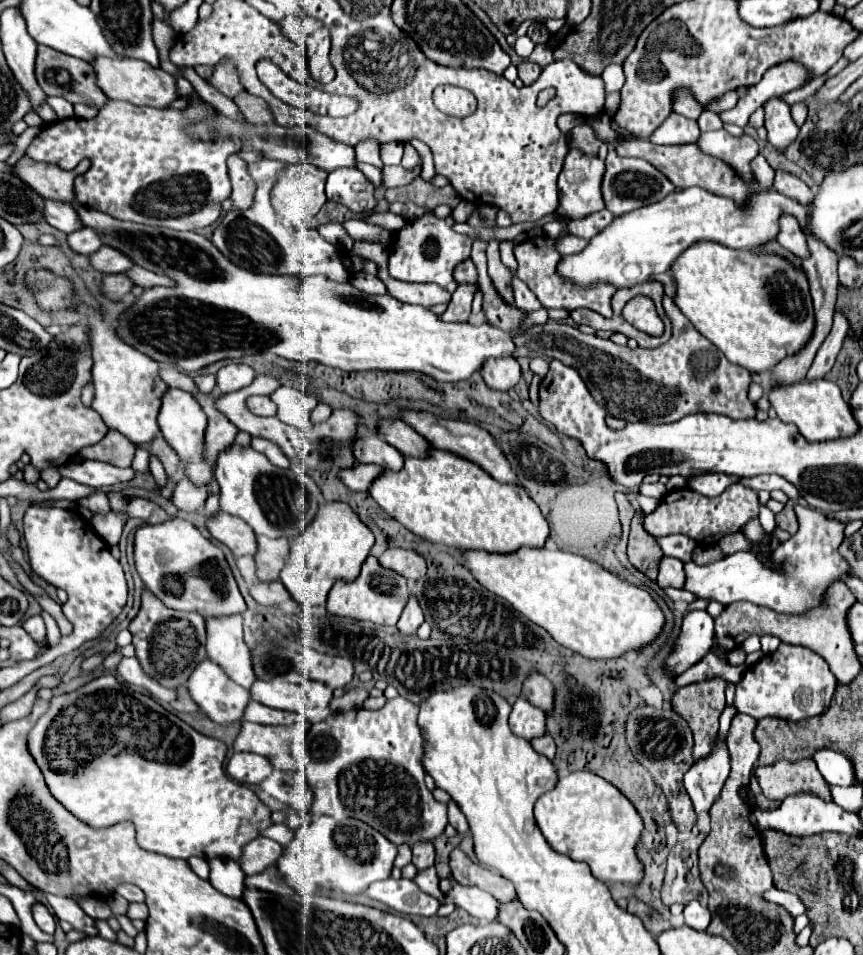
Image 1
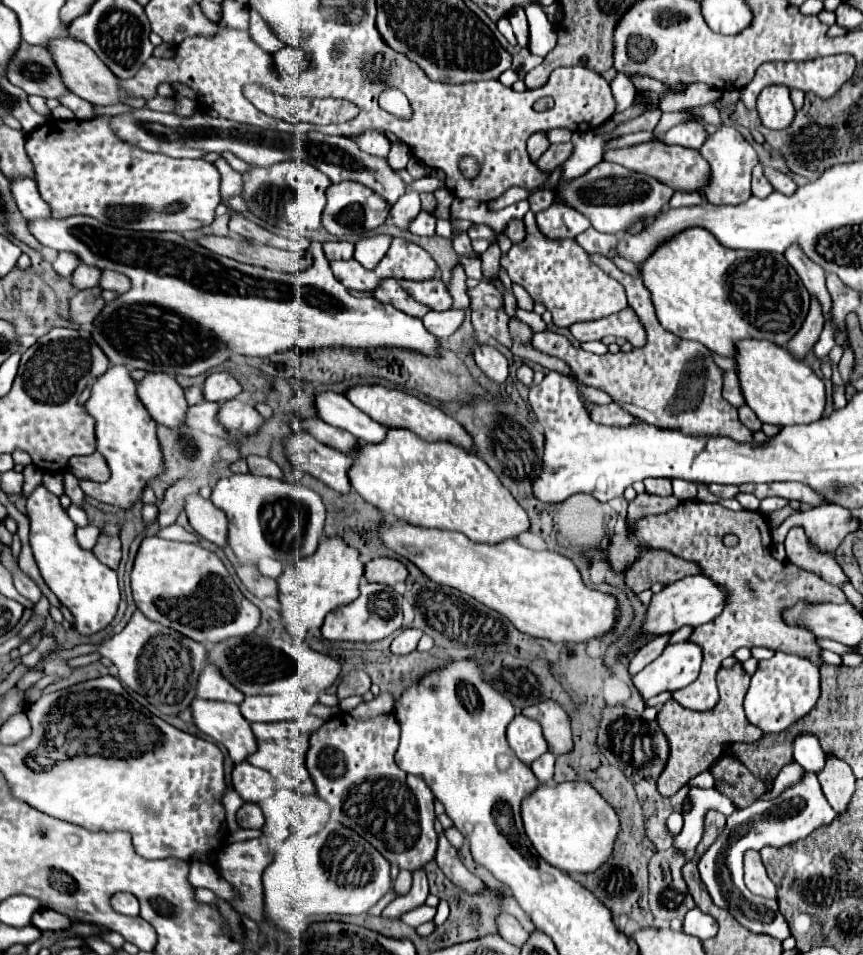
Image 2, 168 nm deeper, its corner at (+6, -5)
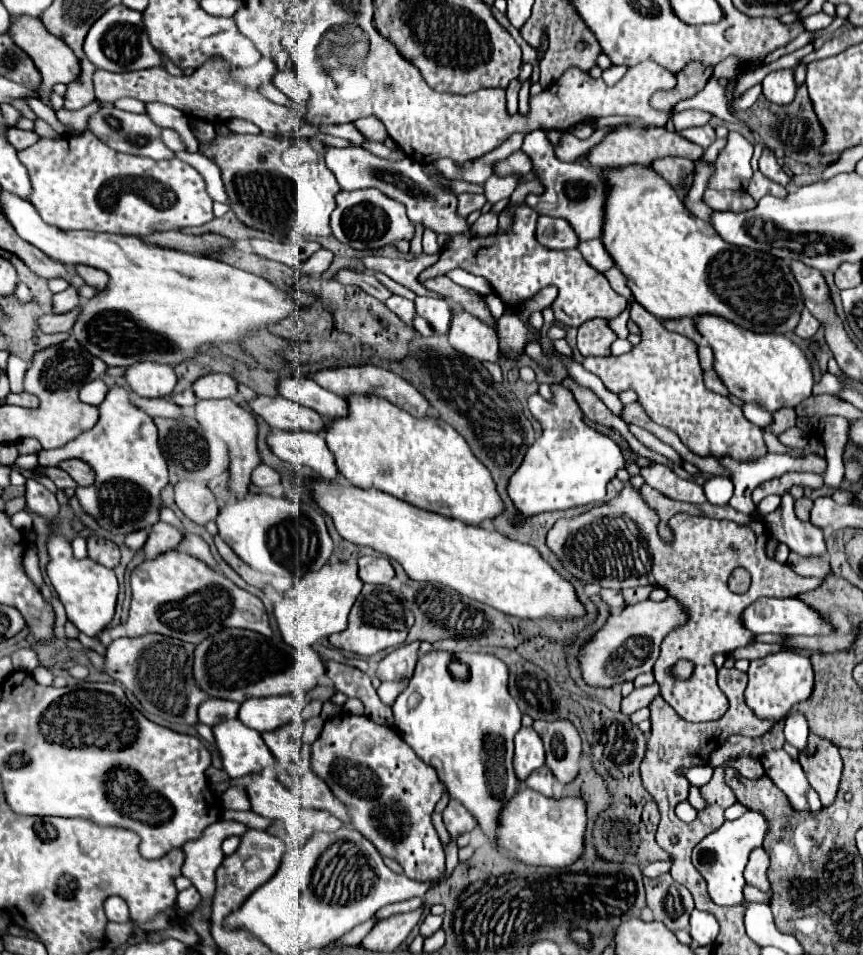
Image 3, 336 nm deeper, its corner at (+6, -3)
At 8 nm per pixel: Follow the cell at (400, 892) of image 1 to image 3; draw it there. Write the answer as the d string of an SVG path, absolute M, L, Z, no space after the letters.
M428 914L428 916L426 916L426 920L424 920L424 922L422 922L422 926L420 926L420 934L422 934L424 938L428 938L428 936L432 936L434 932L438 932L438 930L440 930L440 926L442 926L442 916Z

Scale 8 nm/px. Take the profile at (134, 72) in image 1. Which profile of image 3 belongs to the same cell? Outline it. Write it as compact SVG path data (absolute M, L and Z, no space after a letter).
M30 16L10 18L8 36L14 40L16 46L20 46L32 58L34 66L42 74L42 86L46 86L48 90L58 82L70 84L78 76L78 58L74 58L74 52L62 40L58 40L50 32L46 32L46 28L42 26L42 22L38 18L30 18Z

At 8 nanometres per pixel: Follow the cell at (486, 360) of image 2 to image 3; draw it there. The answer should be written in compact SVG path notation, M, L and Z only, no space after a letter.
M452 308L448 340L450 340L450 346L454 346L454 350L458 350L470 358L476 358L480 362L498 362L498 338L494 338L494 328L486 326L480 318L472 316L470 312L466 312L462 308Z

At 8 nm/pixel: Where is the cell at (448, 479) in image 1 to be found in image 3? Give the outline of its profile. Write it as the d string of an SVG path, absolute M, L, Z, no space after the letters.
M352 394L346 398L348 414L326 422L324 438L334 454L338 472L358 488L378 488L412 506L430 510L448 518L462 520L466 524L480 524L492 520L502 512L502 500L498 498L490 470L472 454L466 440L440 418L414 418L406 410L394 406L376 394Z

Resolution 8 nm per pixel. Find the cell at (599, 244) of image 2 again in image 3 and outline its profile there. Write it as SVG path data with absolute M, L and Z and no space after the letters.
M598 238L578 244L578 250L582 252L582 258L598 272L606 272L614 266L614 262L610 262L610 256L606 254L606 250Z

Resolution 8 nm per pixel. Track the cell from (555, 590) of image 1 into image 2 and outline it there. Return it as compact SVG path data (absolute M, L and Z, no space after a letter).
M390 520L380 534L382 542L392 548L396 554L412 560L428 578L438 584L452 586L456 590L466 592L468 596L476 598L478 602L486 604L488 608L504 614L520 632L546 638L550 642L588 642L592 638L606 636L614 630L618 622L618 600L612 594L588 588L578 572L578 568L566 556L558 552L536 552L526 546L520 546L516 540L506 540L506 544L474 544L466 540L466 536L456 532L438 532L438 530L424 530L412 528L404 522Z

